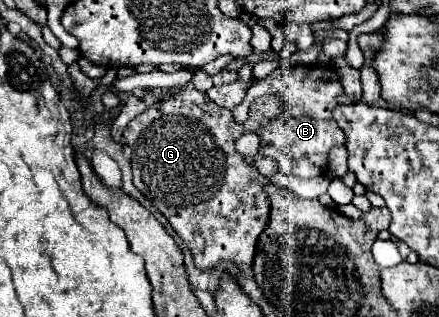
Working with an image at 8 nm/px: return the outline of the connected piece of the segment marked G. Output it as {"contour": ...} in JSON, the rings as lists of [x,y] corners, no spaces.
{"contour":[[[183,89],[169,99],[155,101],[125,127],[123,141],[133,149],[135,187],[187,243],[199,269],[209,269],[219,261],[253,263],[257,237],[269,221],[271,203],[263,191],[269,179],[245,163],[235,149],[235,139],[243,133],[259,131],[287,109],[289,103],[285,99],[265,95],[253,101],[247,123],[239,125],[229,109],[219,107],[205,93]]]}

